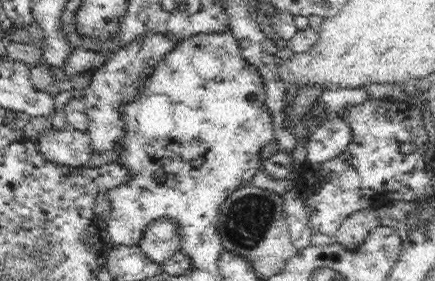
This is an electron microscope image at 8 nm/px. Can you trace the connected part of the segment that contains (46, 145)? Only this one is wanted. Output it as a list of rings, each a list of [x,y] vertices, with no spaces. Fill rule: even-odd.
[[[53,125],[40,134],[37,144],[47,160],[77,168],[96,161],[90,140],[86,131]]]

